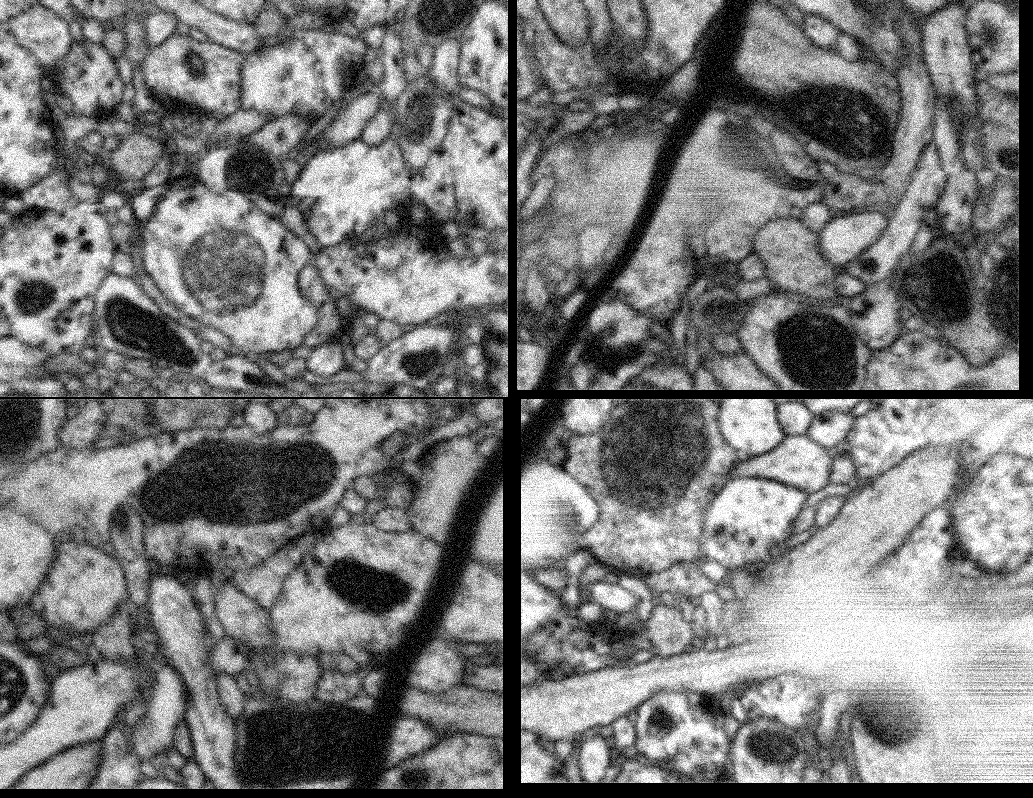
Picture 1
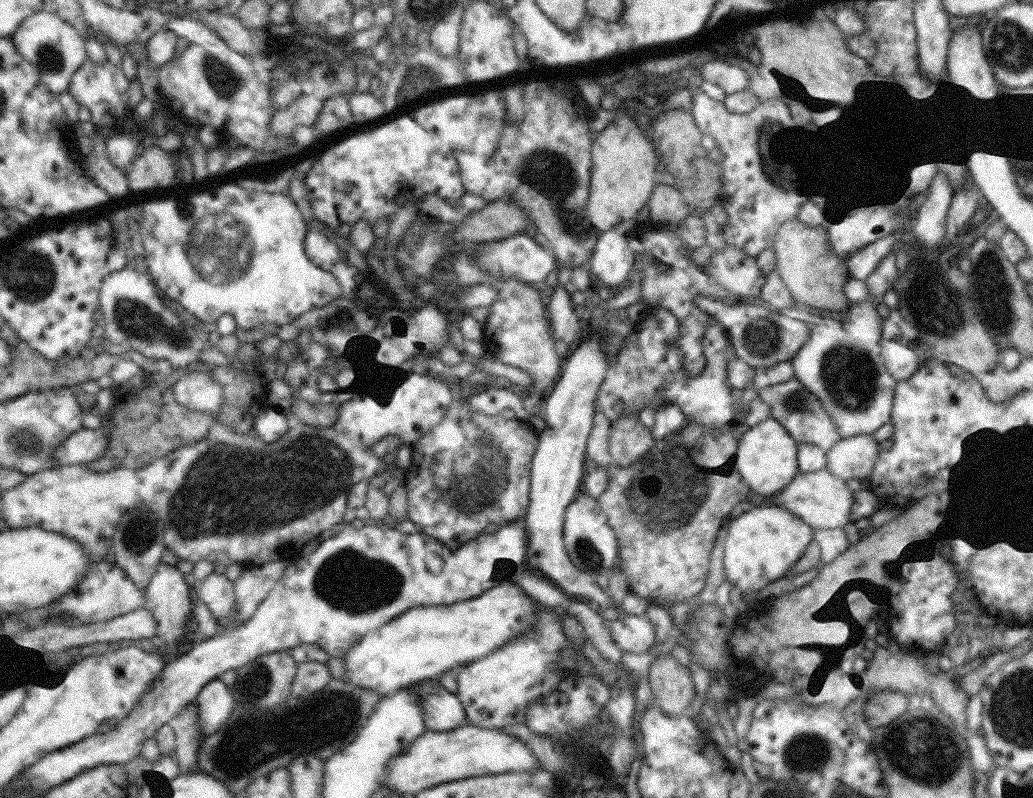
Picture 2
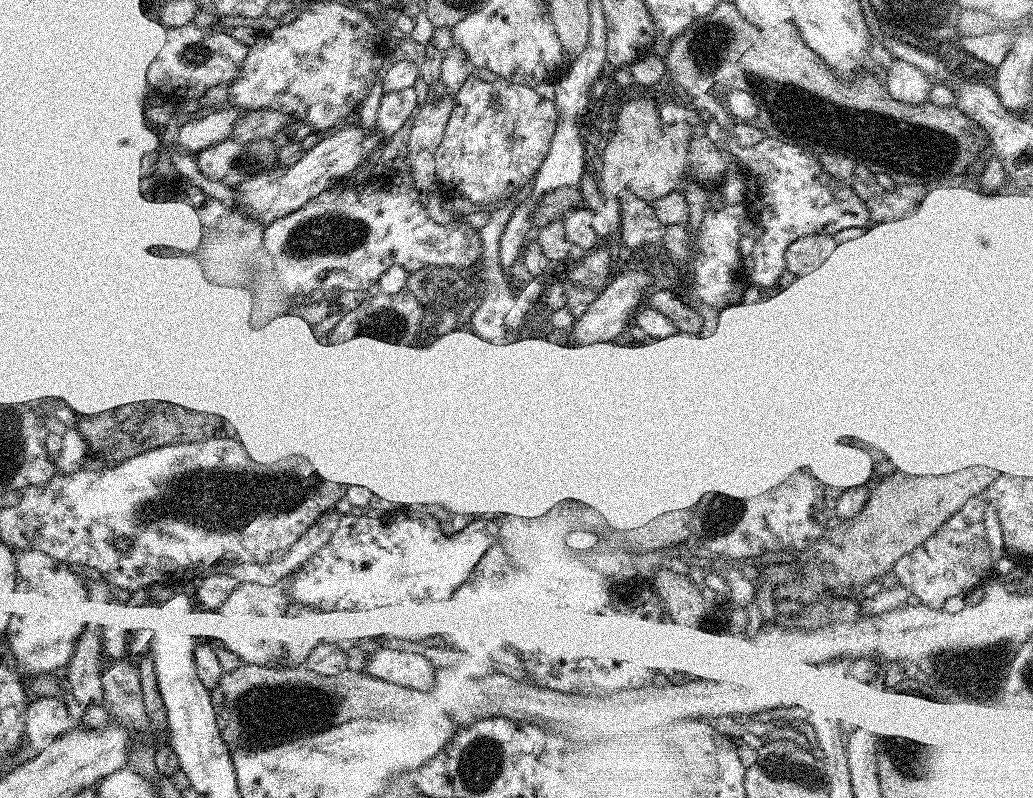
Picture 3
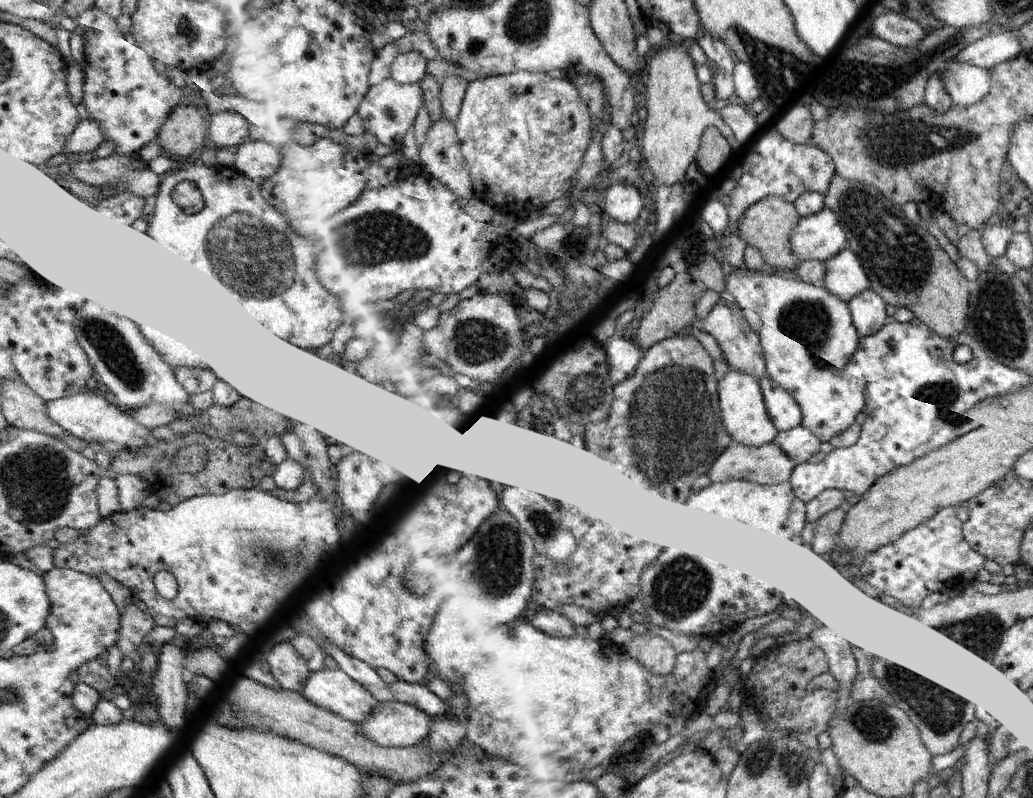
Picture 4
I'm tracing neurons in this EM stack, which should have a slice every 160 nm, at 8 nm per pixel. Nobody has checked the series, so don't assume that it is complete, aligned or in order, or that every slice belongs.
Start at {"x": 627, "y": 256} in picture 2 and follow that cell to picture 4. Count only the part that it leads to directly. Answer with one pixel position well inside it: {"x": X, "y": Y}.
{"x": 623, "y": 202}

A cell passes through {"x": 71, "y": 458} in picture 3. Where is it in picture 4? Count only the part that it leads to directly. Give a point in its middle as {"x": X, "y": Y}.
{"x": 133, "y": 489}

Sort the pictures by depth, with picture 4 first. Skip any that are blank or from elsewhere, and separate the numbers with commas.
4, 3, 1, 2

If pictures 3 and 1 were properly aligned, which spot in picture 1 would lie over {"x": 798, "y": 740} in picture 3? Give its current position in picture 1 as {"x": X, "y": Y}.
{"x": 781, "y": 703}

